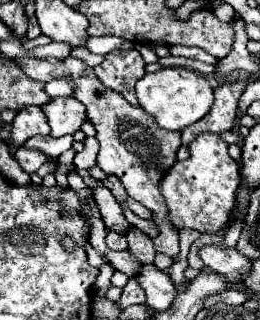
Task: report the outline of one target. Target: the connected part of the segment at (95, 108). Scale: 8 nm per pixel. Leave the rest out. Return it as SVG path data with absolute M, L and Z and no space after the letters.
M47 57L47 59L17 59L17 65L21 65L21 69L37 81L51 81L51 79L59 79L59 77L69 77L73 83L73 97L77 101L81 101L87 109L87 119L93 123L97 135L95 139L99 141L99 155L97 155L97 165L105 171L105 173L113 173L121 179L123 187L127 189L129 197L133 197L135 201L139 201L141 205L145 205L147 209L151 209L155 213L155 223L159 225L161 233L159 237L153 239L155 249L159 253L165 253L169 257L177 257L179 253L179 237L173 231L171 221L167 219L167 207L165 201L157 189L159 179L163 177L163 173L177 161L175 153L181 145L179 133L177 131L165 131L161 127L155 125L153 117L149 117L141 107L133 107L129 105L117 91L107 89L95 75L95 71L83 63L81 59L75 57L65 57L65 59L55 59L55 57Z

